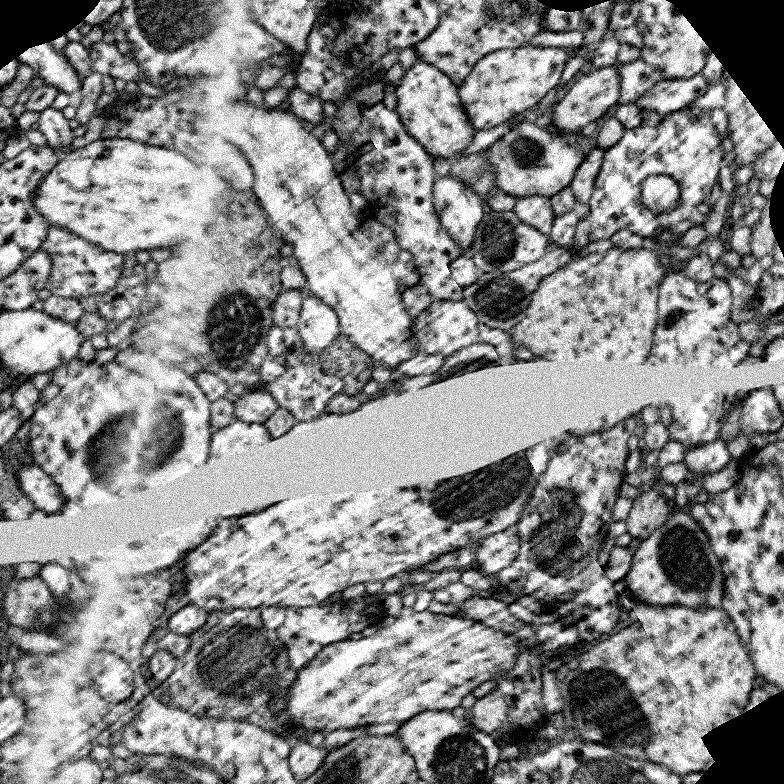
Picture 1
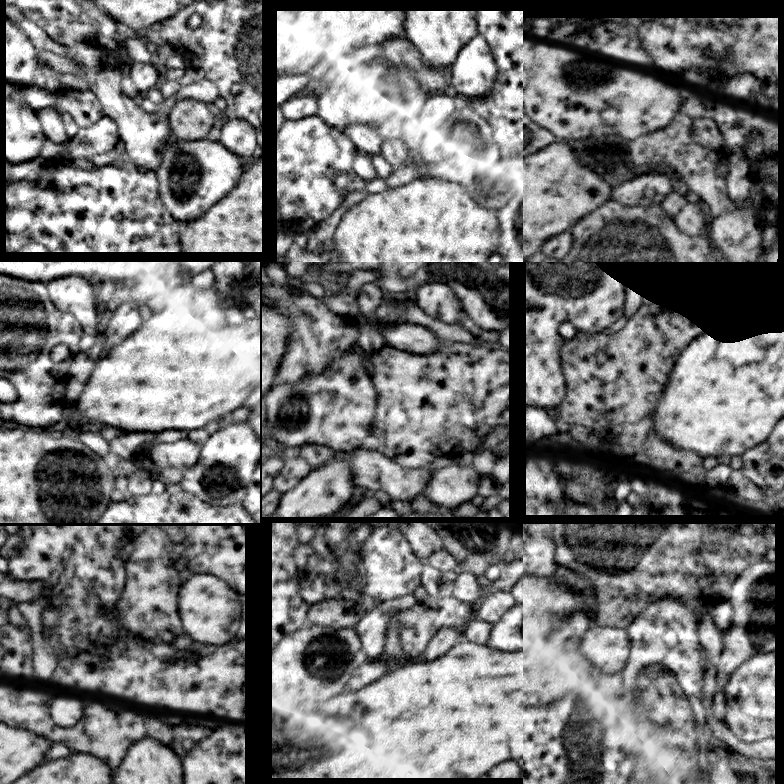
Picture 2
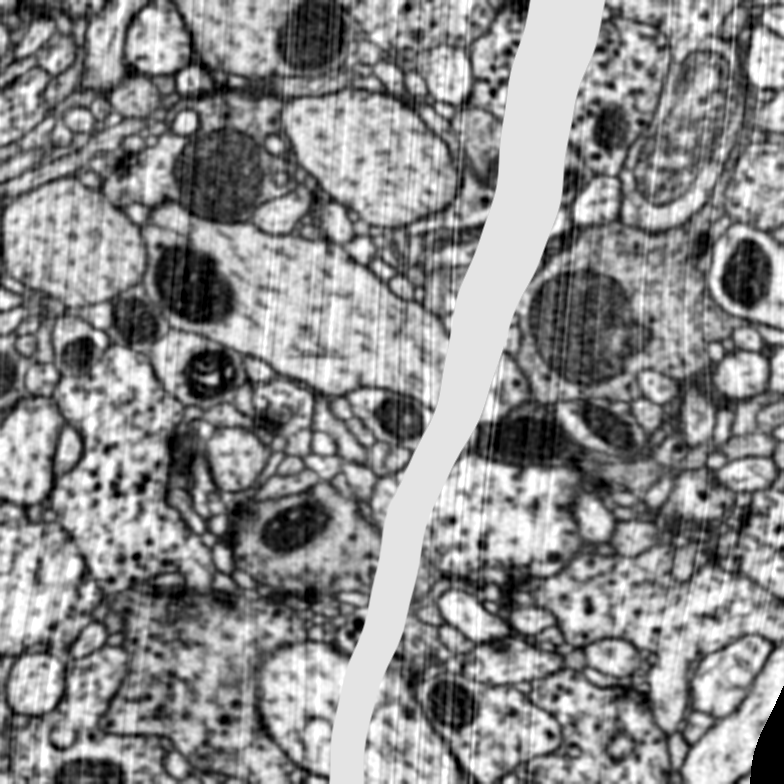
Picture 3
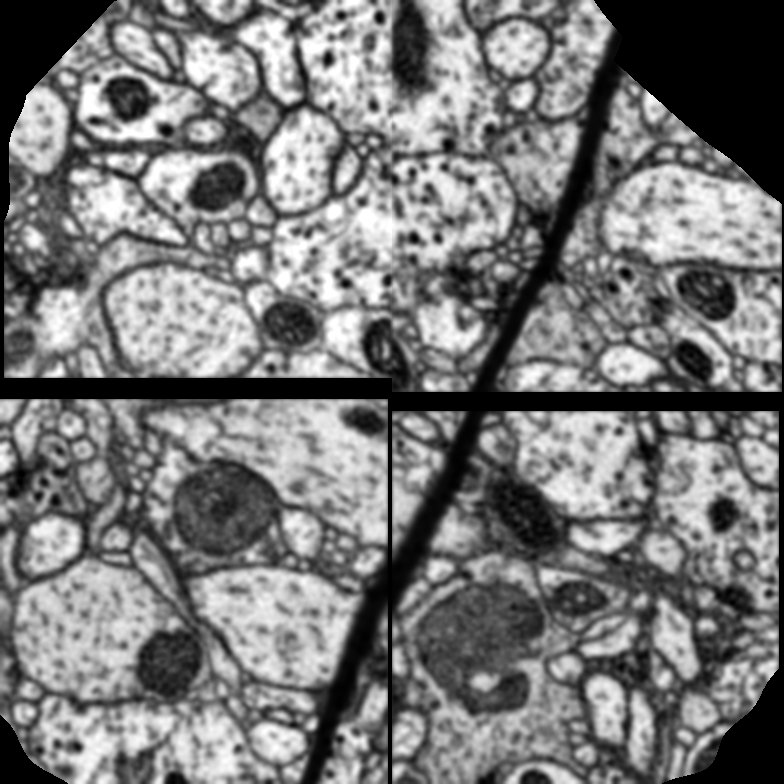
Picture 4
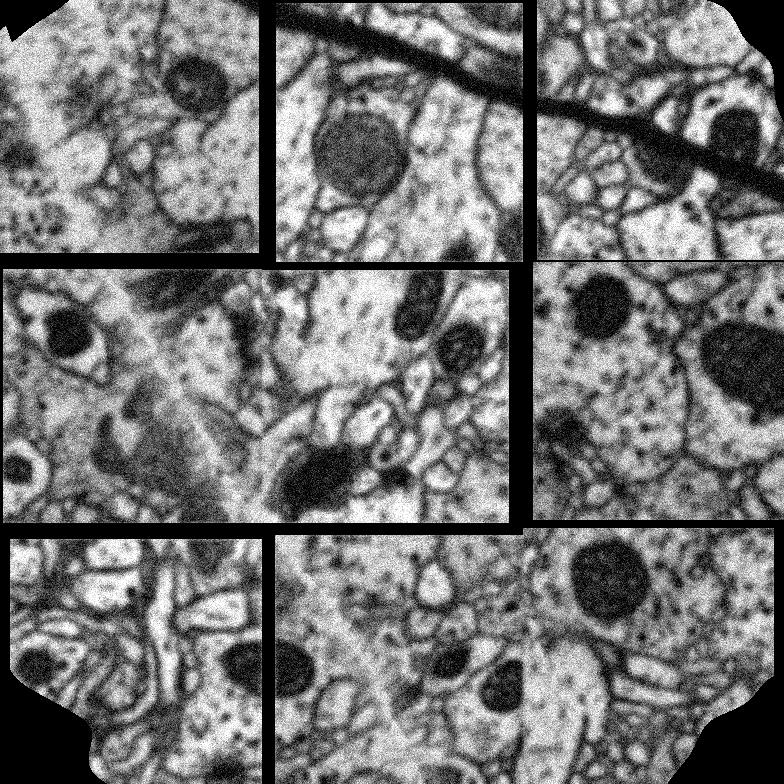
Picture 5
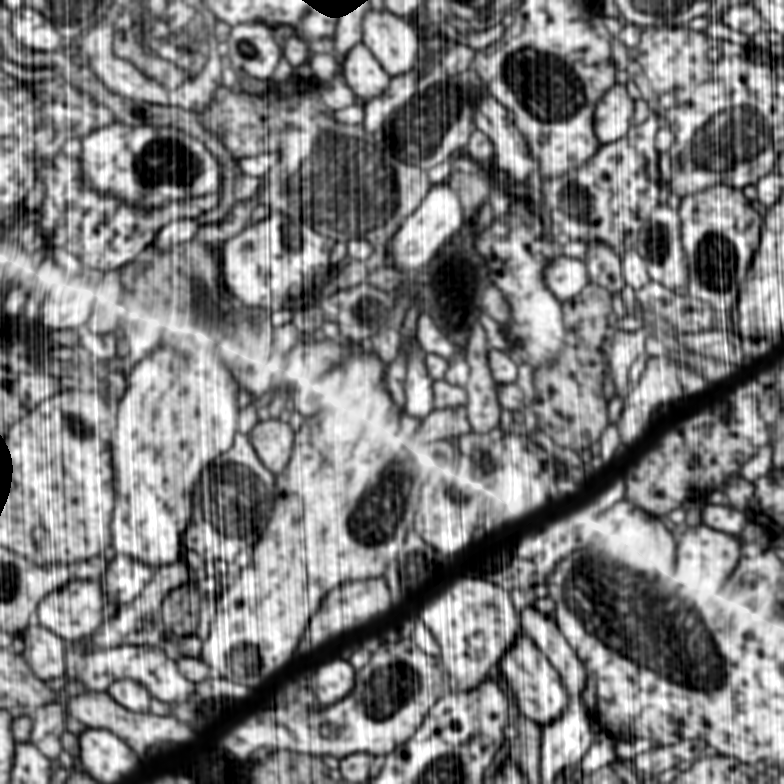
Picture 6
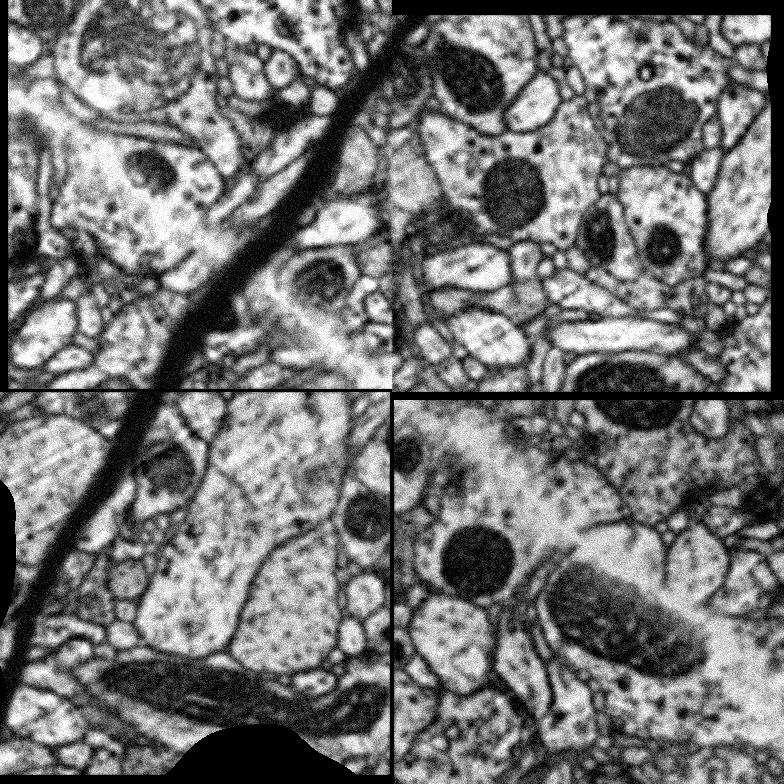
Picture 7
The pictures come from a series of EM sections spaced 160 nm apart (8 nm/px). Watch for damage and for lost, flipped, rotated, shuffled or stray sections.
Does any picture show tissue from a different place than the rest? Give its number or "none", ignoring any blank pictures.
none

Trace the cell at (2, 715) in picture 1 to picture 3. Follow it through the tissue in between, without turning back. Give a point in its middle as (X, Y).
(751, 475)

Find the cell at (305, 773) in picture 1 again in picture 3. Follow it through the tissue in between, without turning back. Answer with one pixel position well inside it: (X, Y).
(597, 205)

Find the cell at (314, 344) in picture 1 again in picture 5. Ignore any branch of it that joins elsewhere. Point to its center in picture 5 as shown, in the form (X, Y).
(600, 347)

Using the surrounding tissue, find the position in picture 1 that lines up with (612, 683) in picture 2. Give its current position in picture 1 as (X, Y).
(325, 780)

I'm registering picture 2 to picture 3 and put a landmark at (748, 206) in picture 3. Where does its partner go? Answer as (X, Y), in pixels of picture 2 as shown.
(747, 670)

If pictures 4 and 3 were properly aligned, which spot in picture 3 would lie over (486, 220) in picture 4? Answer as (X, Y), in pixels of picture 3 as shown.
(169, 555)

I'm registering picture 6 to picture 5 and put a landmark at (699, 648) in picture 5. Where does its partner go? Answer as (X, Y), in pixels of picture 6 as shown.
(778, 406)

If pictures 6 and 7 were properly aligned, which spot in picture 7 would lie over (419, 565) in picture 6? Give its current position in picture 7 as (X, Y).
(358, 520)

